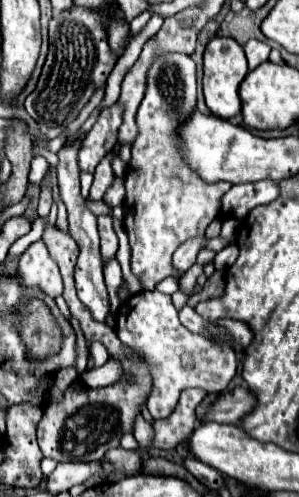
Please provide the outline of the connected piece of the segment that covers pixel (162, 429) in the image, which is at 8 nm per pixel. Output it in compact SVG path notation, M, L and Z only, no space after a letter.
M187 388L181 392L181 398L177 402L177 408L173 410L173 414L169 418L163 420L155 420L155 438L153 444L149 448L175 448L179 442L183 442L185 438L191 436L191 432L197 426L197 418L195 418L195 408L199 406L199 402L205 398L205 390L201 388Z

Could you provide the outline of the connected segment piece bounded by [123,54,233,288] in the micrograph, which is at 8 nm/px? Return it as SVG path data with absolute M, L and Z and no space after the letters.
M163 54L157 56L155 62L147 70L147 90L145 98L137 110L137 128L139 134L131 148L131 160L125 174L125 230L131 244L131 270L139 276L143 288L155 288L163 278L175 276L181 280L183 272L173 266L173 252L189 238L197 234L205 234L205 228L219 216L221 198L233 186L231 182L215 182L209 184L201 180L201 176L185 162L181 154L181 146L177 142L177 126L185 122L197 108L197 68L191 56L187 54Z

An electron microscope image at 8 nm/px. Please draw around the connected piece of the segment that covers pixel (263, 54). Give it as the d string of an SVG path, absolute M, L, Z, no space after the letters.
M249 40L243 46L243 50L245 50L247 60L249 60L249 70L255 70L259 64L263 64L269 58L271 46L265 44L265 42L259 42L259 40Z

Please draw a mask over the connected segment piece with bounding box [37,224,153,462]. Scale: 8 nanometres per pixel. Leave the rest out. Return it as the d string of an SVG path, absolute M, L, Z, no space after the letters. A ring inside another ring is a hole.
M51 224L45 226L41 240L45 242L51 258L57 262L57 266L61 270L63 284L65 284L63 298L65 298L71 314L79 320L85 338L89 338L91 342L93 340L103 342L105 348L109 350L109 356L121 360L125 374L123 374L123 378L117 384L107 386L107 388L93 390L93 388L85 386L81 392L73 392L71 388L67 388L67 392L65 392L61 402L45 404L43 406L43 418L41 418L39 428L37 428L39 446L41 446L41 452L47 458L55 458L57 462L79 462L79 460L91 462L91 460L101 460L107 450L119 446L123 434L133 430L135 418L141 414L141 406L143 406L143 402L149 398L149 394L153 390L153 376L151 376L149 366L145 364L145 360L133 348L125 346L117 338L113 328L109 328L105 322L93 320L89 308L77 298L75 282L73 282L73 270L75 270L75 262L77 262L79 250L77 250L75 240L69 234L57 230ZM127 376L135 376L135 384L127 382Z

